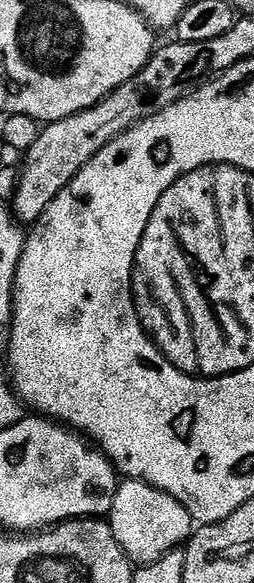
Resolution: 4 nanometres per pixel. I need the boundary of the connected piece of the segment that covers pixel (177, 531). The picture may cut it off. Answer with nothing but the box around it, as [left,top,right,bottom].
[109,479,193,566]

